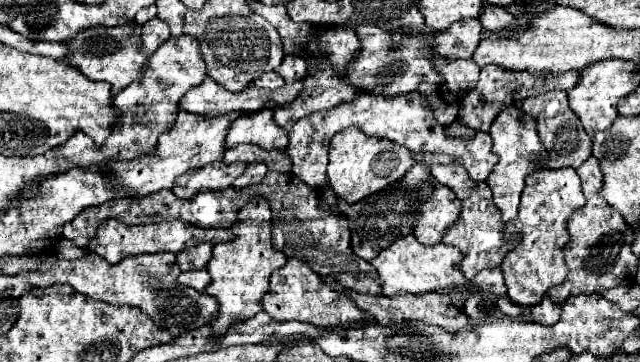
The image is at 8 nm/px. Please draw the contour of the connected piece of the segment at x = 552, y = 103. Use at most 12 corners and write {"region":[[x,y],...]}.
{"region":[[567,92],[523,100],[547,148],[545,168],[579,168],[591,138]]}

